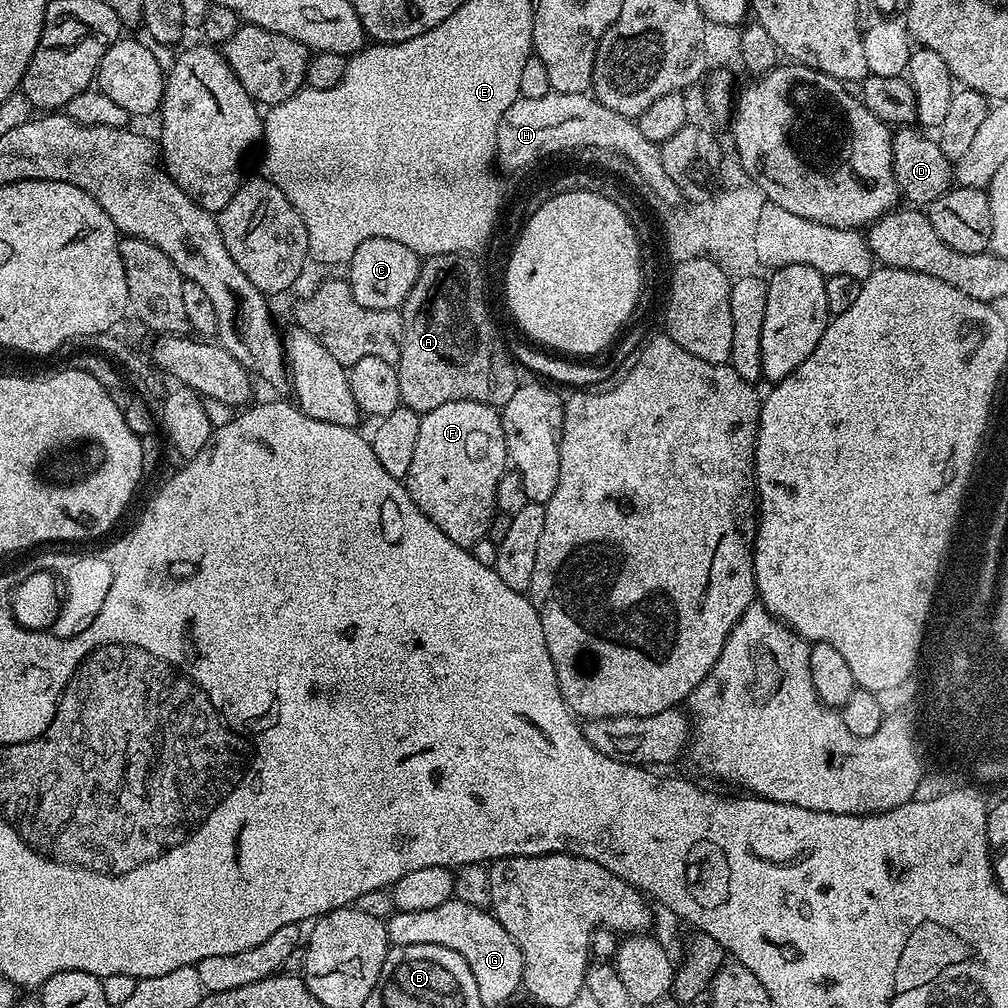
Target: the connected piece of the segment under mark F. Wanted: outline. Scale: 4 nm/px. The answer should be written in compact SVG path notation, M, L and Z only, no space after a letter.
M446 402L446 406L438 406L438 410L430 410L420 417L418 426L418 443L414 445L414 459L410 462L410 470L402 481L410 498L414 498L414 506L450 538L450 542L458 542L458 546L471 549L474 542L485 539L490 522L498 511L496 491L500 488L500 479L504 476L504 467L509 467L508 447L502 430L500 412L482 402Z

